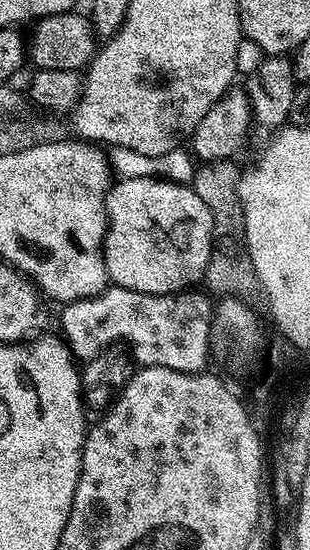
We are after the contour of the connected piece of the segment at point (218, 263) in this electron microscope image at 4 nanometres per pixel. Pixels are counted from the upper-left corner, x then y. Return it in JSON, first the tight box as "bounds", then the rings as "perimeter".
{"bounds":[193,159,258,297],"perimeter":[[[216,159],[210,163],[201,163],[193,172],[193,191],[199,193],[203,203],[209,208],[212,217],[212,251],[205,271],[204,284],[210,294],[217,297],[249,297],[258,288],[257,274],[251,263],[249,251],[246,249],[246,219],[243,217],[242,198],[239,197],[242,168],[236,167],[233,159]]]}

